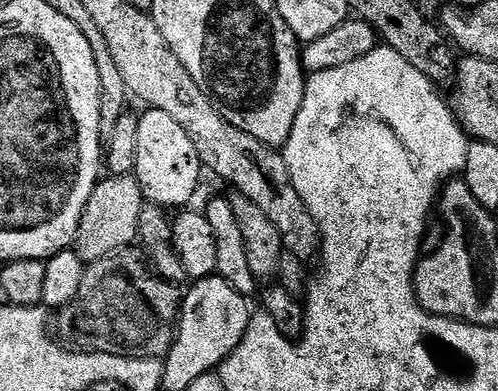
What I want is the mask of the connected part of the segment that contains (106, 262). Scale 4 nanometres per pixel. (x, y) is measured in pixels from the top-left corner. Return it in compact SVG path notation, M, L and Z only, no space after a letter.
M132 246L124 247L86 266L83 283L79 285L79 293L75 293L72 304L56 312L57 327L62 335L60 338L73 339L77 335L81 342L78 344L84 345L88 350L111 353L124 359L161 359L169 354L169 349L173 346L182 298L182 292L174 284L161 278L149 266L140 250Z

